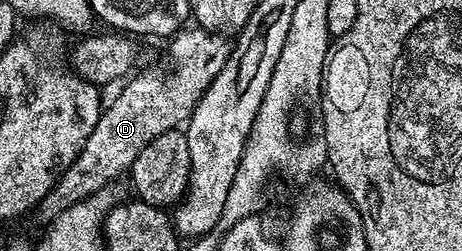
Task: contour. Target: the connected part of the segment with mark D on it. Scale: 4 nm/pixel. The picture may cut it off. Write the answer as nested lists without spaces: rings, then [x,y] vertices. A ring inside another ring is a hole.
[[[187,25],[178,31],[169,40],[170,48],[166,55],[170,58],[170,67],[174,71],[142,71],[135,79],[127,78],[122,83],[122,91],[116,98],[109,100],[105,104],[102,116],[96,121],[96,129],[92,129],[92,137],[84,141],[84,149],[68,165],[68,169],[56,181],[56,185],[47,195],[42,198],[40,212],[46,218],[46,221],[52,221],[64,209],[76,205],[80,201],[87,199],[90,195],[96,195],[103,190],[112,179],[123,175],[130,170],[137,154],[150,141],[160,137],[162,133],[174,128],[181,128],[189,120],[190,114],[194,111],[194,106],[198,104],[199,99],[212,85],[216,73],[224,69],[224,61],[230,56],[231,40],[225,34],[217,31],[205,31],[204,28],[197,25]]]

